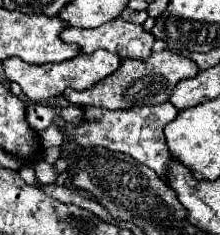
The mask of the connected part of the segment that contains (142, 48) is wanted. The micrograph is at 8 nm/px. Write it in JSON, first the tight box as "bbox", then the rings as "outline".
{"bbox":[61,17,153,59],"outline":[[[121,17],[95,27],[95,29],[81,29],[81,27],[67,27],[61,33],[65,43],[75,43],[81,47],[83,53],[93,53],[97,49],[111,51],[121,59],[143,59],[151,55],[153,47],[153,33],[145,31],[141,25],[125,21]]]}

